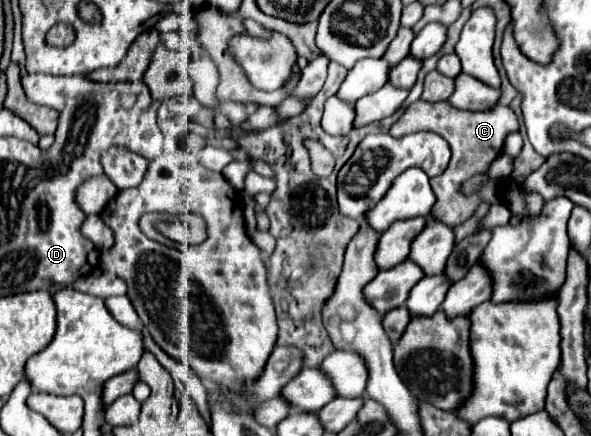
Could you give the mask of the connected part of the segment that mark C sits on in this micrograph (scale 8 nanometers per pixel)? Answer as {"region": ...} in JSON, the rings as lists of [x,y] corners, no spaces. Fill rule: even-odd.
{"region":[[[417,101],[411,107],[407,107],[407,111],[401,115],[401,119],[391,127],[391,135],[393,137],[403,137],[409,133],[417,133],[417,131],[433,131],[437,135],[441,135],[449,145],[451,145],[451,165],[447,167],[447,171],[435,179],[431,179],[431,187],[433,193],[437,197],[431,215],[437,221],[443,221],[445,225],[457,227],[461,223],[465,223],[475,209],[479,207],[479,203],[497,203],[501,197],[501,187],[495,181],[483,181],[483,185],[471,193],[471,195],[463,195],[461,193],[461,185],[475,177],[475,175],[487,175],[489,165],[497,159],[497,155],[503,149],[505,137],[513,131],[519,131],[519,121],[517,115],[503,105],[497,105],[491,111],[463,111],[457,109],[449,103],[427,103],[427,101]]]}

